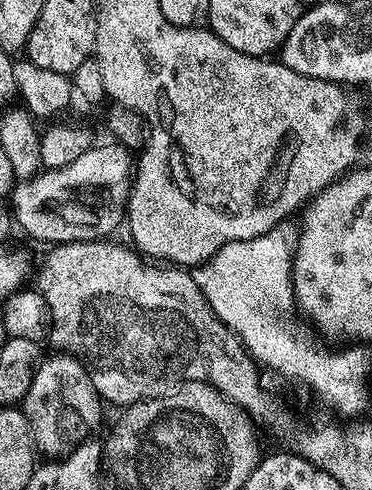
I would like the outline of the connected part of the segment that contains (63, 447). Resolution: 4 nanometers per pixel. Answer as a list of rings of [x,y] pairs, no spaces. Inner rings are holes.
[[[63,352],[55,356],[57,358],[45,357],[37,366],[30,392],[26,392],[22,403],[32,433],[33,447],[48,460],[60,460],[71,454],[77,446],[89,441],[100,426],[102,407],[102,399],[96,393],[84,365]]]

